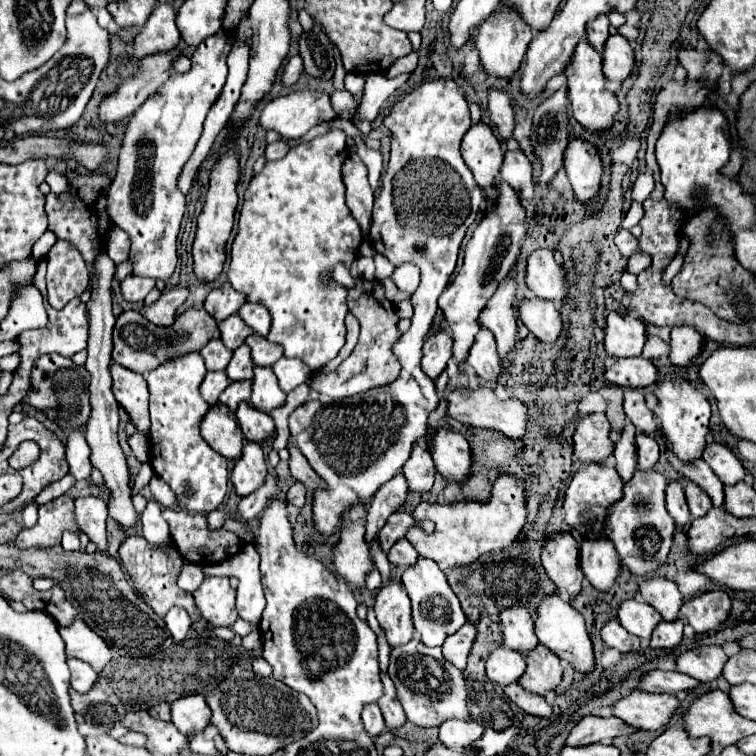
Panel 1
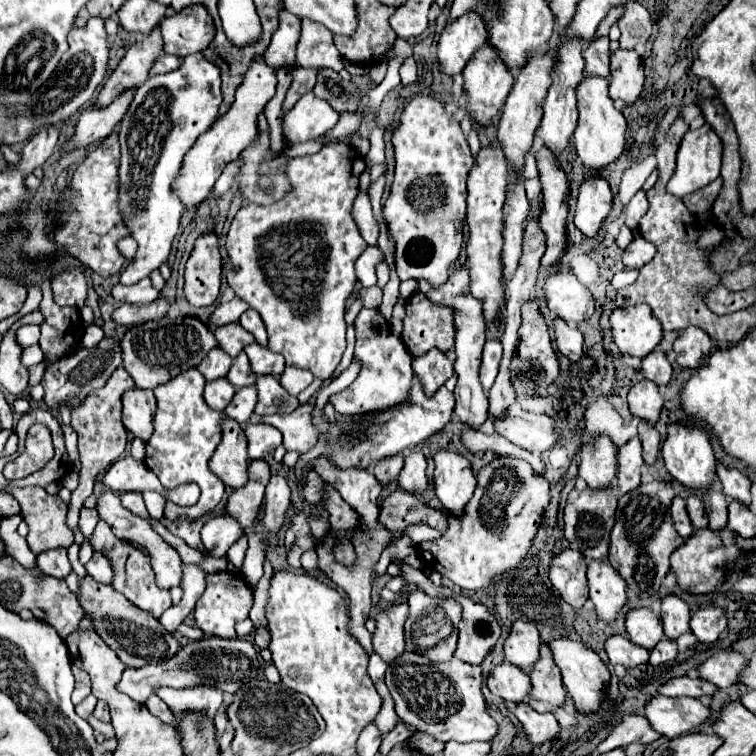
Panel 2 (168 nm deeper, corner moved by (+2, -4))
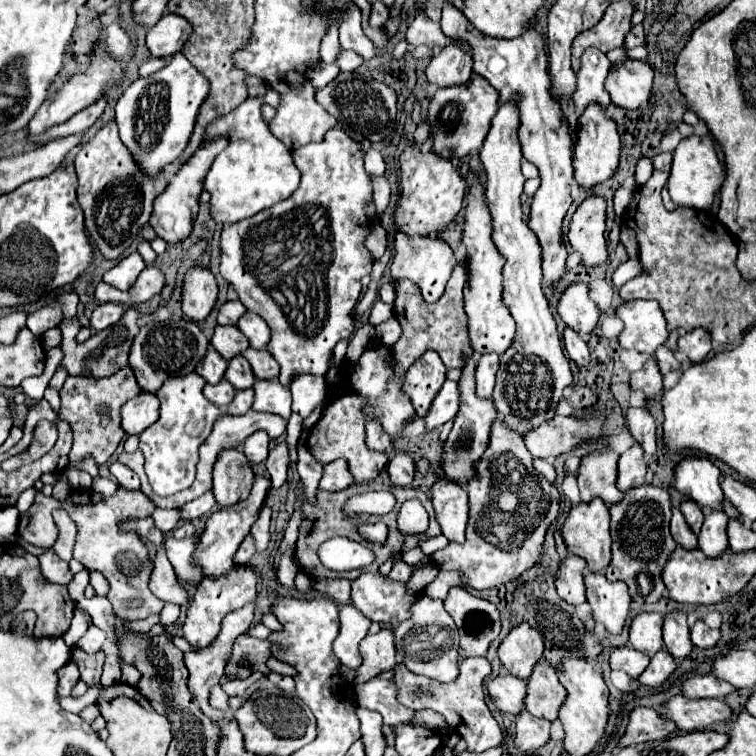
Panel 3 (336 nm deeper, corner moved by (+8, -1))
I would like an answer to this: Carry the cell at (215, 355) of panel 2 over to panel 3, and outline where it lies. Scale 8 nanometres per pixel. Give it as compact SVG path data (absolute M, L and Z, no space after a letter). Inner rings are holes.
M208 347L208 353L206 353L204 359L198 363L196 373L202 375L208 383L216 385L216 383L222 381L226 367L228 367L228 361L226 361L222 355L218 355L212 347Z

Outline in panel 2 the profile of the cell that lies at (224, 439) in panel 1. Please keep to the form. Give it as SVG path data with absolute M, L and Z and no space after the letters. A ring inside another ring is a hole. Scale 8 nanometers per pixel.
M230 416L220 420L220 428L222 440L210 458L210 470L230 488L244 486L248 480L248 454L246 438L242 438L242 428Z

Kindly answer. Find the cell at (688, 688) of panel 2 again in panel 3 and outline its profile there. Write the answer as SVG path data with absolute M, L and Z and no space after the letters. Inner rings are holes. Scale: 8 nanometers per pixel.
M698 675L698 677L692 677L684 683L684 695L690 697L690 699L706 699L706 697L712 697L712 699L724 699L726 695L734 693L736 687L714 677L714 675Z

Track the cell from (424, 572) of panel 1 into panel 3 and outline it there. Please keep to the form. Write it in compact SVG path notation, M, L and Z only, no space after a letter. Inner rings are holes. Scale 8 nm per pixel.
M422 597L422 601L414 603L412 617L396 627L396 649L400 651L402 663L408 671L416 675L424 675L428 679L440 681L440 683L452 683L458 677L458 629L452 623L452 617L446 613L444 603L440 599Z

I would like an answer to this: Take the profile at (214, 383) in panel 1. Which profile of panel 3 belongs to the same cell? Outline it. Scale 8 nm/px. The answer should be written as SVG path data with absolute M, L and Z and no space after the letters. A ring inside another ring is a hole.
M222 379L218 385L206 385L204 387L204 397L208 401L212 401L216 407L226 407L234 399L234 395L236 395L236 391L226 379Z

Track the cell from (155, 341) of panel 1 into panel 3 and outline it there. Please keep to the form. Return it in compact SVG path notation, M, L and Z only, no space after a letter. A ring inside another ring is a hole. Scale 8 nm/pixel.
M156 321L152 325L142 325L138 337L134 339L132 351L130 351L130 367L134 369L138 377L138 385L142 391L156 393L162 383L170 377L184 377L192 373L198 365L198 361L206 355L208 339L200 331L200 327L194 321Z

